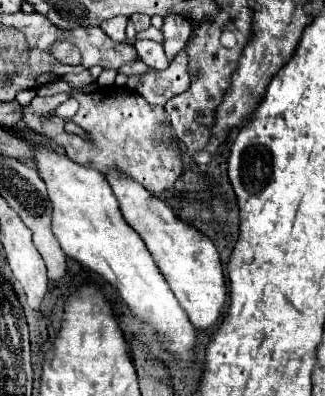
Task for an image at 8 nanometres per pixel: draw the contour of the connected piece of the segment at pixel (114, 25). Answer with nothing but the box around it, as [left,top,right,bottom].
[101,16,129,42]

